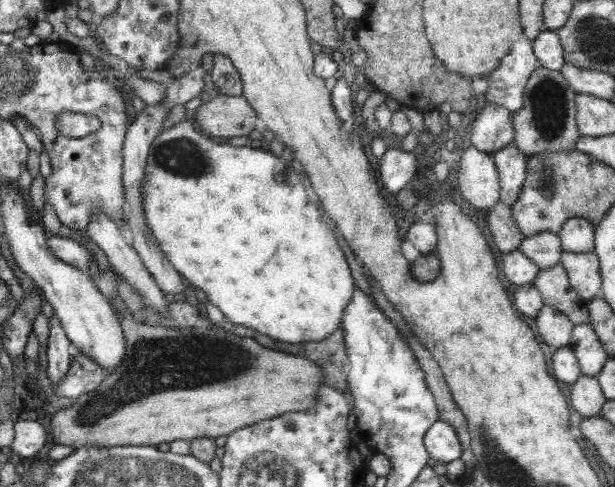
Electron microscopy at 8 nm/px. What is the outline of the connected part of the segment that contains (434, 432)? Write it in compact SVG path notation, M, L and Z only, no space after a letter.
M441 420L431 424L431 428L427 430L424 446L430 459L447 463L461 458L464 450L455 428Z

